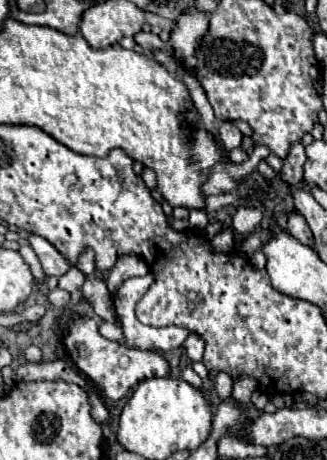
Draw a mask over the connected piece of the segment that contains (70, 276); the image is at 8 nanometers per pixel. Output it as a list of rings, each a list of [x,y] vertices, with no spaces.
[[[72,267],[68,273],[64,273],[64,275],[58,279],[58,287],[64,289],[64,291],[68,291],[68,293],[72,293],[72,291],[76,291],[76,289],[82,287],[84,279],[86,279],[86,275],[84,275],[80,269]]]

